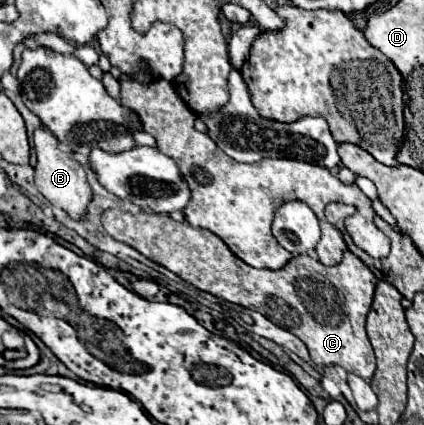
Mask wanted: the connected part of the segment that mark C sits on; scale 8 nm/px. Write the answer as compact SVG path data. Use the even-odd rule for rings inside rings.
M107 209L101 213L101 225L113 239L131 245L193 287L259 311L275 325L291 331L307 345L315 365L341 365L347 373L371 381L375 373L375 355L365 333L365 317L373 303L377 277L351 251L347 251L343 261L335 267L325 267L309 255L297 255L281 269L273 271L247 265L209 229L177 223L169 215L133 215L121 209Z

